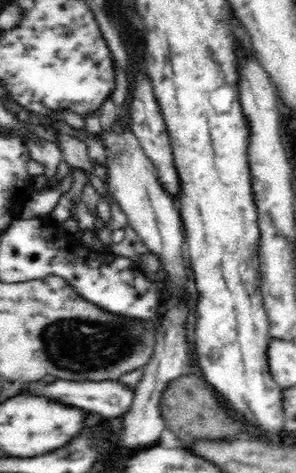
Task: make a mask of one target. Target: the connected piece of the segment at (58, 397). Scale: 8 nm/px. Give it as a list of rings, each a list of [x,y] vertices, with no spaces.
[[[38,380],[28,384],[26,392],[110,417],[118,417],[128,412],[134,396],[134,391],[130,390],[130,387],[110,380],[106,382],[56,380],[52,384]]]

